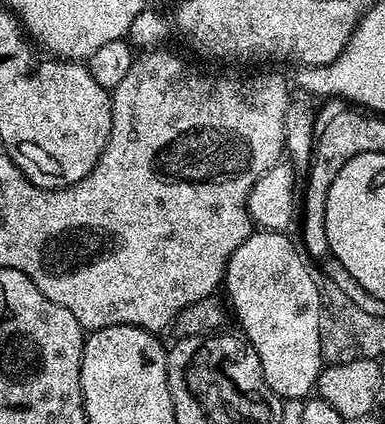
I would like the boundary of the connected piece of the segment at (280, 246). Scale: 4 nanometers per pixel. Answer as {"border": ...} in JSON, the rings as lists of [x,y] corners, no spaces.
{"border":[[[253,231],[250,232],[249,238],[236,249],[231,255],[231,259],[225,268],[225,280],[223,282],[224,292],[229,292],[227,296],[228,304],[231,306],[231,313],[237,316],[237,321],[242,325],[244,336],[253,344],[255,351],[259,355],[259,363],[263,367],[263,379],[267,383],[267,387],[271,387],[271,391],[275,391],[275,395],[284,400],[295,400],[297,398],[305,399],[314,392],[317,377],[321,374],[323,368],[323,358],[320,345],[319,333],[319,315],[320,315],[320,291],[317,287],[318,278],[313,275],[312,271],[305,266],[306,258],[303,256],[302,250],[293,241],[281,231]]]}

